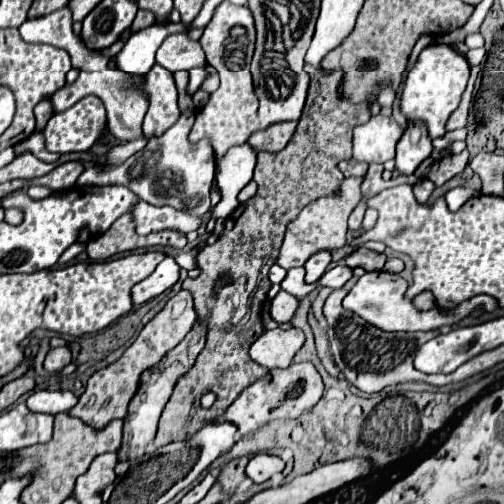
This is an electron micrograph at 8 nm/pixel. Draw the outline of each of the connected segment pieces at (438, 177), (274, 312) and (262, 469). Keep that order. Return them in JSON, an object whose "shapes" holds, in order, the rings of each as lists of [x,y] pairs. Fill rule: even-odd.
{"shapes":[[[[463,151],[459,155],[447,155],[447,157],[441,157],[439,161],[435,161],[425,177],[429,181],[433,181],[435,187],[441,187],[449,179],[453,179],[457,173],[461,173],[467,167],[467,163],[469,163],[467,151]]],[[[279,291],[277,297],[271,301],[269,313],[271,313],[271,319],[275,323],[283,325],[283,323],[289,323],[291,321],[295,309],[297,309],[297,299],[293,295],[285,293],[285,291]]],[[[259,453],[255,455],[245,469],[245,475],[249,479],[253,479],[255,483],[265,483],[267,479],[271,479],[275,473],[281,473],[285,469],[283,459],[279,459],[277,455],[267,455],[267,453]]]]}

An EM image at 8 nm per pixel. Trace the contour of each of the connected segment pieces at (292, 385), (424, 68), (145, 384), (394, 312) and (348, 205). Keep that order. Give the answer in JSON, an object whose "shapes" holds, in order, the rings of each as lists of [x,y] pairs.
{"shapes":[[[[291,363],[287,369],[273,369],[263,379],[255,381],[243,389],[237,399],[227,407],[227,411],[215,419],[215,423],[229,421],[235,423],[241,435],[255,433],[259,427],[273,419],[295,419],[307,409],[311,409],[323,395],[323,381],[311,363]]],[[[429,45],[421,51],[415,67],[409,71],[401,91],[401,113],[413,121],[425,121],[429,137],[437,139],[447,133],[445,123],[449,115],[459,107],[461,95],[467,87],[469,63],[449,45]]],[[[197,319],[195,325],[191,327],[191,331],[185,335],[185,339],[171,349],[165,357],[163,363],[159,363],[155,369],[145,371],[141,377],[141,385],[139,385],[139,393],[141,397],[135,397],[129,405],[129,415],[125,417],[125,425],[123,425],[123,445],[119,449],[119,461],[135,461],[137,457],[141,457],[147,449],[147,445],[155,439],[157,433],[157,421],[159,415],[165,407],[165,403],[169,401],[175,383],[179,381],[179,377],[183,377],[193,365],[197,355],[201,353],[203,345],[205,345],[205,335],[207,335],[207,319]]],[[[371,271],[365,273],[363,277],[359,277],[359,281],[355,283],[355,287],[349,291],[349,295],[343,299],[343,307],[357,313],[361,319],[365,319],[367,323],[375,325],[381,331],[389,331],[389,333],[397,333],[397,331],[431,331],[444,325],[454,325],[462,319],[469,317],[477,307],[481,307],[483,311],[491,313],[497,309],[495,299],[487,297],[487,295],[479,295],[473,297],[471,301],[464,301],[456,307],[456,311],[441,311],[437,307],[429,309],[429,311],[419,311],[415,309],[413,301],[409,297],[405,297],[407,291],[407,281],[399,275],[393,273],[383,273],[383,271]]],[[[347,177],[341,185],[339,185],[339,191],[333,193],[333,195],[327,195],[327,197],[319,197],[317,201],[309,203],[295,221],[291,221],[287,225],[287,231],[285,231],[285,239],[283,239],[283,245],[281,245],[281,253],[279,253],[279,259],[277,263],[283,267],[283,269],[291,269],[291,267],[303,267],[305,261],[317,253],[317,251],[324,248],[324,250],[332,251],[333,249],[343,247],[347,241],[345,241],[345,235],[348,232],[348,219],[351,215],[351,211],[355,209],[355,205],[361,201],[361,183],[363,179],[359,177]]]]}

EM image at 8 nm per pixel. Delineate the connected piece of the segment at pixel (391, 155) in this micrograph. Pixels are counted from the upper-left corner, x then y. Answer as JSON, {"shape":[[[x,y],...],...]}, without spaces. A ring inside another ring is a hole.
{"shape":[[[373,115],[353,131],[353,157],[365,163],[385,163],[395,159],[395,145],[401,135],[403,129],[395,119]]]}

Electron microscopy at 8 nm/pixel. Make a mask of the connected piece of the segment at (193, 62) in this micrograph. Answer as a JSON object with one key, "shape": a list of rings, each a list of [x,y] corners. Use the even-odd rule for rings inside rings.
{"shape":[[[169,35],[157,51],[157,63],[167,71],[189,71],[191,67],[205,65],[205,53],[189,35]]]}

